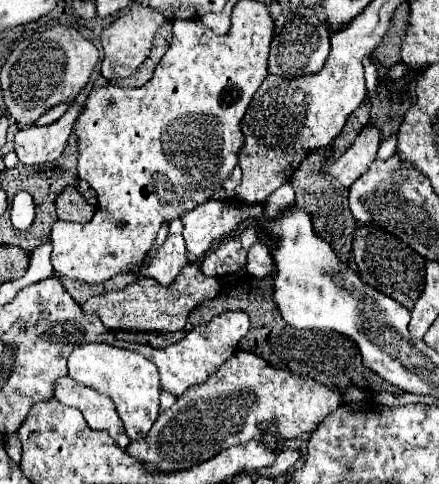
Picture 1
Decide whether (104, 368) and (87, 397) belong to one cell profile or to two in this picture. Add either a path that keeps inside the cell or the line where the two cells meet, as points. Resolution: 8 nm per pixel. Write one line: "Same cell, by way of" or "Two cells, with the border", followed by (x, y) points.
Two cells, with the border (68, 375), (78, 383), (106, 394), (108, 399), (115, 403), (118, 415), (124, 424), (125, 432), (132, 441)

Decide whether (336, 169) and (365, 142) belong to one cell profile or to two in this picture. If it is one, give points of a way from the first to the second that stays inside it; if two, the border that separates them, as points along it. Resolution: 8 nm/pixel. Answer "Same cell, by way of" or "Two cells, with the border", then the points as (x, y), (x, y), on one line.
Same cell, by way of (341, 164), (354, 159)

